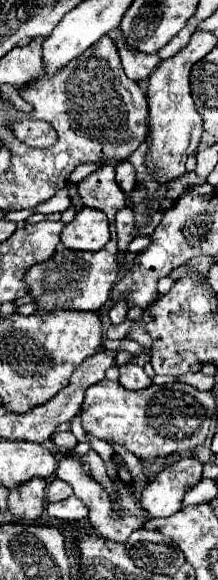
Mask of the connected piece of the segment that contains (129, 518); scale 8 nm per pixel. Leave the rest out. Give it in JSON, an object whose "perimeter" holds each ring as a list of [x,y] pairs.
{"perimeter":[[[63,457],[63,459],[59,459],[57,477],[61,477],[63,481],[67,481],[67,483],[73,487],[75,495],[89,507],[89,521],[91,521],[91,525],[93,525],[93,529],[95,529],[97,535],[109,537],[109,539],[113,539],[113,541],[117,541],[117,543],[125,543],[127,537],[129,537],[133,531],[137,531],[137,529],[141,529],[141,527],[145,525],[145,517],[137,515],[125,515],[125,517],[117,519],[117,517],[113,515],[113,511],[111,511],[111,499],[109,499],[109,495],[107,495],[107,493],[103,491],[103,487],[91,477],[91,473],[83,469],[83,465],[81,465],[75,457]]]}

